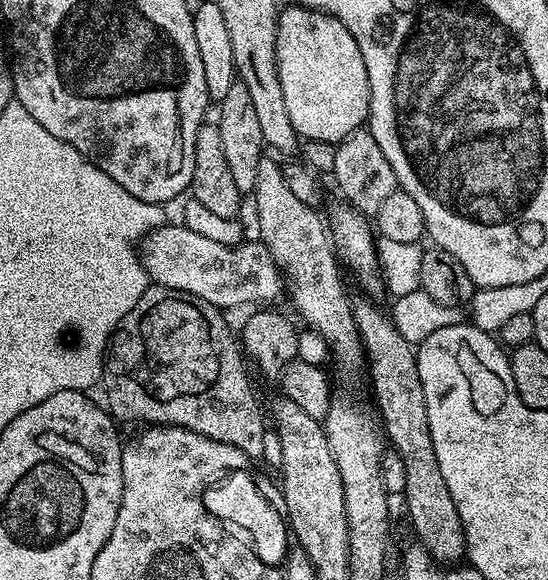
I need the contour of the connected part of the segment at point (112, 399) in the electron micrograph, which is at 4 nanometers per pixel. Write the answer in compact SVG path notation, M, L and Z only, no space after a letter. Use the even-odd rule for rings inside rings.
M149 286L116 329L106 353L102 386L106 388L106 406L112 418L121 423L189 428L218 442L233 444L249 458L263 457L264 416L244 369L245 357L237 333L232 333L224 316L221 309L194 294Z

